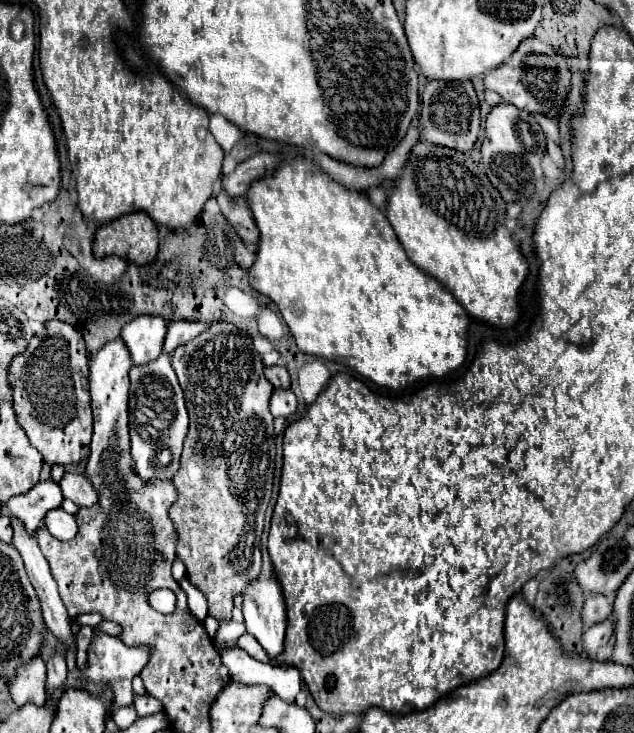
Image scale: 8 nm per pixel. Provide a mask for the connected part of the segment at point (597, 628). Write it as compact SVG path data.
M608 617L604 621L600 621L600 625L592 625L586 633L584 633L584 647L586 647L586 657L596 659L596 651L602 643L606 643L614 633L614 619Z

